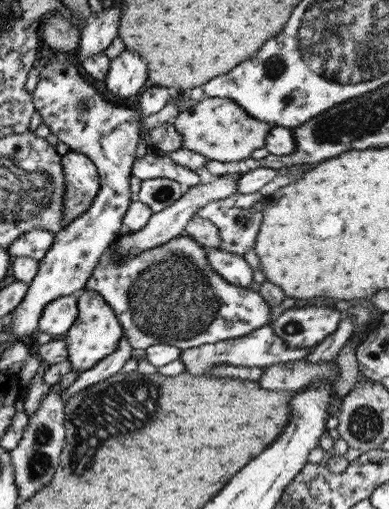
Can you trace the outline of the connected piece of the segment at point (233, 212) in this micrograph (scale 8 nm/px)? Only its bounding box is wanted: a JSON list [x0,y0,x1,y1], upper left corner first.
[195,191,265,258]

